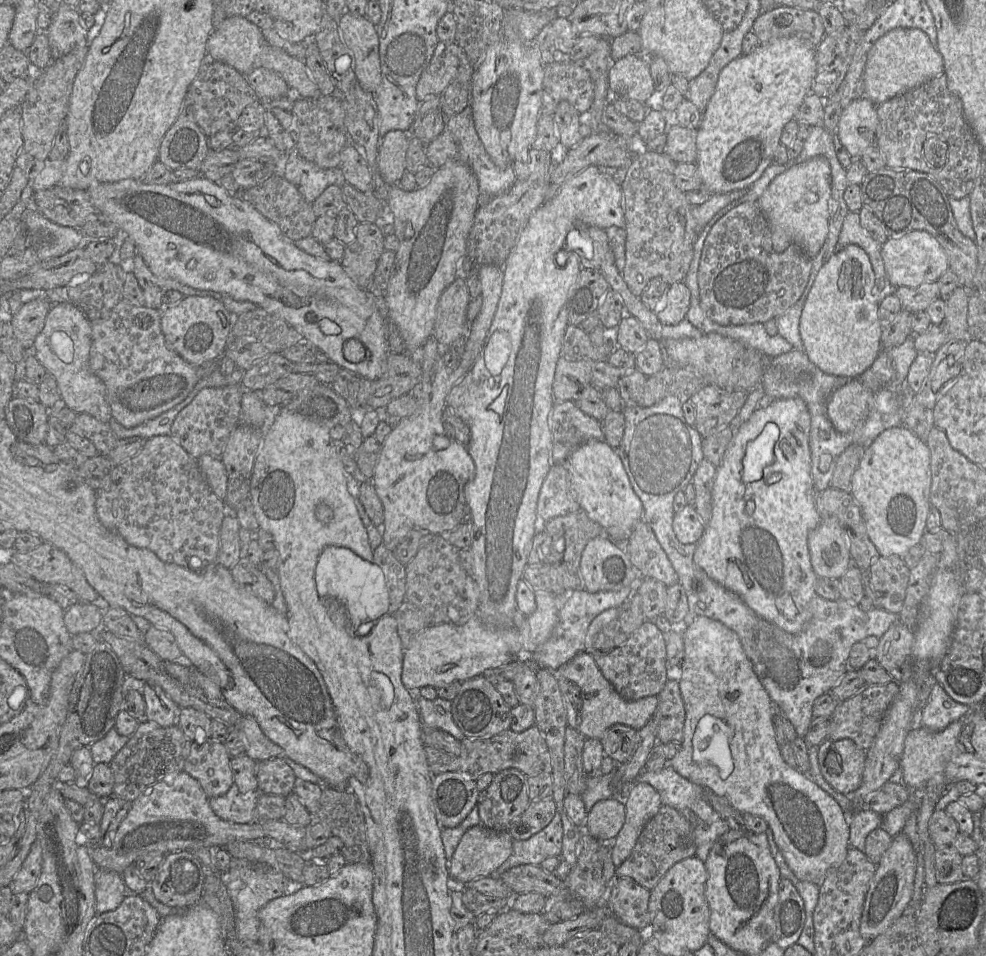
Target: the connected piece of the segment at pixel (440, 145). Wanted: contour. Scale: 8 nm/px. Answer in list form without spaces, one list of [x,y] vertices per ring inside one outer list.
[[[470,106],[447,119],[443,132],[425,145],[425,152],[429,164],[435,169],[450,160],[459,161],[467,165],[478,180],[480,194],[491,196],[492,198],[505,193],[517,181],[512,166],[500,168],[491,160],[475,129],[473,112]]]

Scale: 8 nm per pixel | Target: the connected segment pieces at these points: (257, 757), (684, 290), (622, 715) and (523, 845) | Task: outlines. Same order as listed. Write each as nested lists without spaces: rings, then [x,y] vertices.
[[[242,715],[234,726],[244,737],[245,754],[256,762],[281,757],[283,749],[272,742],[261,730],[258,722],[249,715]]]
[[[676,282],[668,286],[662,305],[656,316],[663,325],[675,325],[686,318],[690,306],[690,291],[684,282]]]
[[[581,651],[555,671],[567,711],[567,723],[586,738],[600,739],[614,724],[625,724],[636,730],[643,728],[651,719],[658,705],[657,696],[638,700],[624,699],[604,677],[592,654]]]
[[[557,810],[552,821],[541,831],[526,840],[513,840],[512,853],[491,874],[499,878],[505,871],[523,864],[540,865],[549,857],[560,857],[562,853],[563,823]]]

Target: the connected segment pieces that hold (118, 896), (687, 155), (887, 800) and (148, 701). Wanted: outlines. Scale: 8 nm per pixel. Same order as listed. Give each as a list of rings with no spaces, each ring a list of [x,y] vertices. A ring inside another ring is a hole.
[[[96,868],[95,909],[97,914],[117,909],[125,896],[126,886],[122,874]]]
[[[680,124],[667,128],[664,153],[676,163],[695,163],[697,158],[697,128],[687,128]]]
[[[891,779],[876,791],[868,794],[863,801],[863,810],[873,810],[884,815],[897,806],[905,803],[911,796],[912,790],[903,783]]]
[[[141,683],[141,694],[145,702],[145,720],[161,727],[176,725],[178,706],[163,690],[152,683]]]

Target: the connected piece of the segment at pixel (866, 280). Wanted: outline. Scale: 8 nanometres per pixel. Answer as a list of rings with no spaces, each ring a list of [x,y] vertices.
[[[850,244],[835,252],[820,268],[807,295],[799,322],[802,349],[826,374],[857,377],[882,350],[879,303],[873,295],[875,274],[867,253]]]

